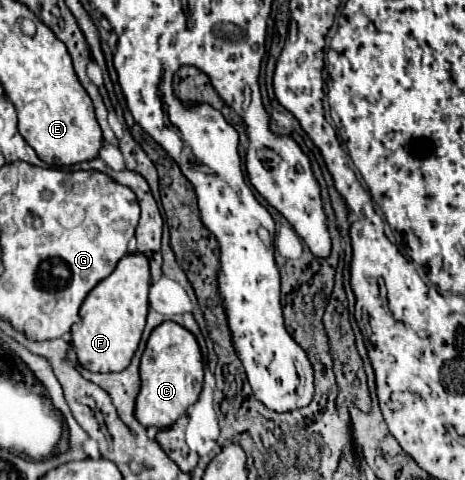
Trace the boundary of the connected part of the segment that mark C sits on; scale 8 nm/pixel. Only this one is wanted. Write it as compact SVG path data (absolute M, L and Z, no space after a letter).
M162 323L152 331L140 359L140 391L134 405L134 417L146 429L170 429L186 415L186 409L198 401L202 379L202 353L194 335L178 323Z

